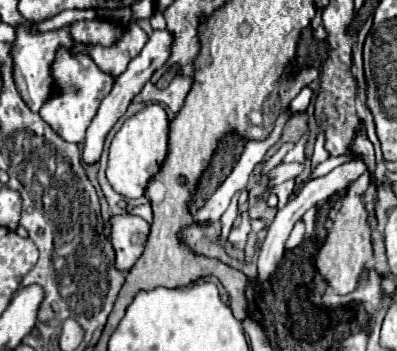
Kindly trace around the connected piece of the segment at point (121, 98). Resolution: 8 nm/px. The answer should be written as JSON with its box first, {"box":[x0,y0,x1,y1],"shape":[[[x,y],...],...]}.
{"box":[83,30,175,164],"shape":[[[155,30],[149,38],[149,42],[145,44],[145,48],[141,50],[141,54],[137,58],[133,58],[127,66],[127,70],[115,78],[115,86],[111,90],[111,94],[101,102],[99,106],[99,112],[97,116],[93,118],[91,126],[87,128],[87,136],[85,136],[85,146],[83,146],[83,162],[85,164],[93,164],[99,160],[101,156],[101,150],[103,150],[103,140],[107,136],[107,132],[113,128],[113,124],[117,122],[117,118],[121,118],[127,110],[127,106],[131,104],[131,100],[141,92],[141,88],[151,80],[153,72],[159,70],[165,62],[167,62],[167,56],[171,54],[171,44],[175,40],[175,34],[171,30]]]}

